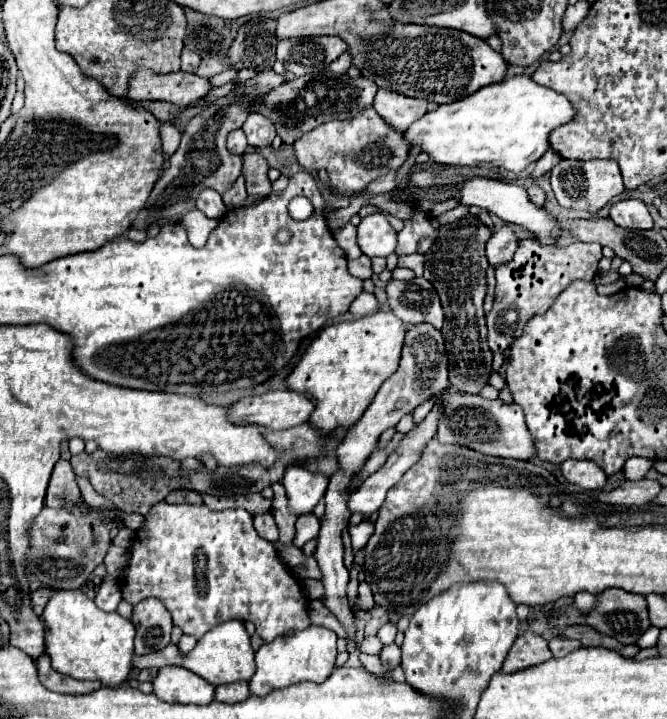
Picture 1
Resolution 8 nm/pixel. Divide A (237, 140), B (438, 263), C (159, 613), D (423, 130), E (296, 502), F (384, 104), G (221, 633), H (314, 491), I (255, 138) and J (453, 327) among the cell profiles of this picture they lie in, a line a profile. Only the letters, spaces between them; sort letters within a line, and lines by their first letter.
A
B J
C
D
E H
F
G
I

